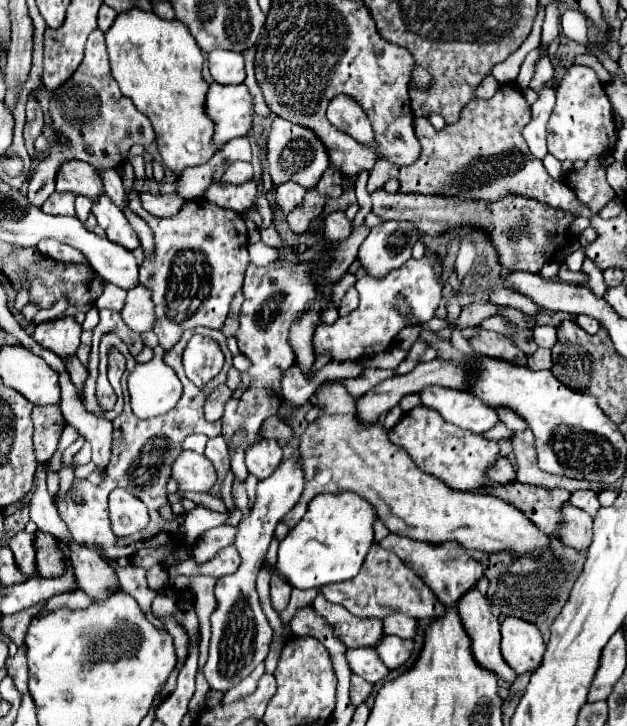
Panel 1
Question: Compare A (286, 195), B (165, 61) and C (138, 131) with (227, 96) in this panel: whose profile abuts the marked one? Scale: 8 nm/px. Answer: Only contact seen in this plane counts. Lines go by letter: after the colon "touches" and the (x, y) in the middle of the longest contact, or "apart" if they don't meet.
A: apart
B: touches (209, 118)
C: apart

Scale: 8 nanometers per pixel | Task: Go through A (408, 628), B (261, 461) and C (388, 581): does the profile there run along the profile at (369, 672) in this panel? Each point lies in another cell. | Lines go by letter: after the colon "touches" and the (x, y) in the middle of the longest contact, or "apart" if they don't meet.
A: apart
B: apart
C: apart

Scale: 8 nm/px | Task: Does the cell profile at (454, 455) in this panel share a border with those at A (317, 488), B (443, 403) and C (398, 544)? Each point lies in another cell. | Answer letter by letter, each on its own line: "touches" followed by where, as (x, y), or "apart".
A: touches (426, 471)
B: touches (448, 421)
C: apart

